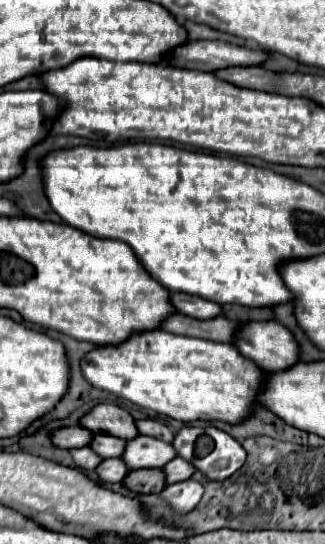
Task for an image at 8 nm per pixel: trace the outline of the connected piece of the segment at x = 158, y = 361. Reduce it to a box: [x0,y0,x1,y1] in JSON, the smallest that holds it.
[81,330,263,424]

